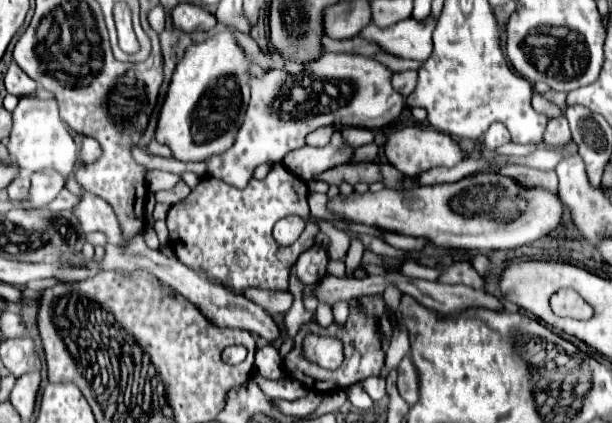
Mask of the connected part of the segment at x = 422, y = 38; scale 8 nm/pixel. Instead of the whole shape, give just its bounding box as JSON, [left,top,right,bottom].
[361,19,437,61]

